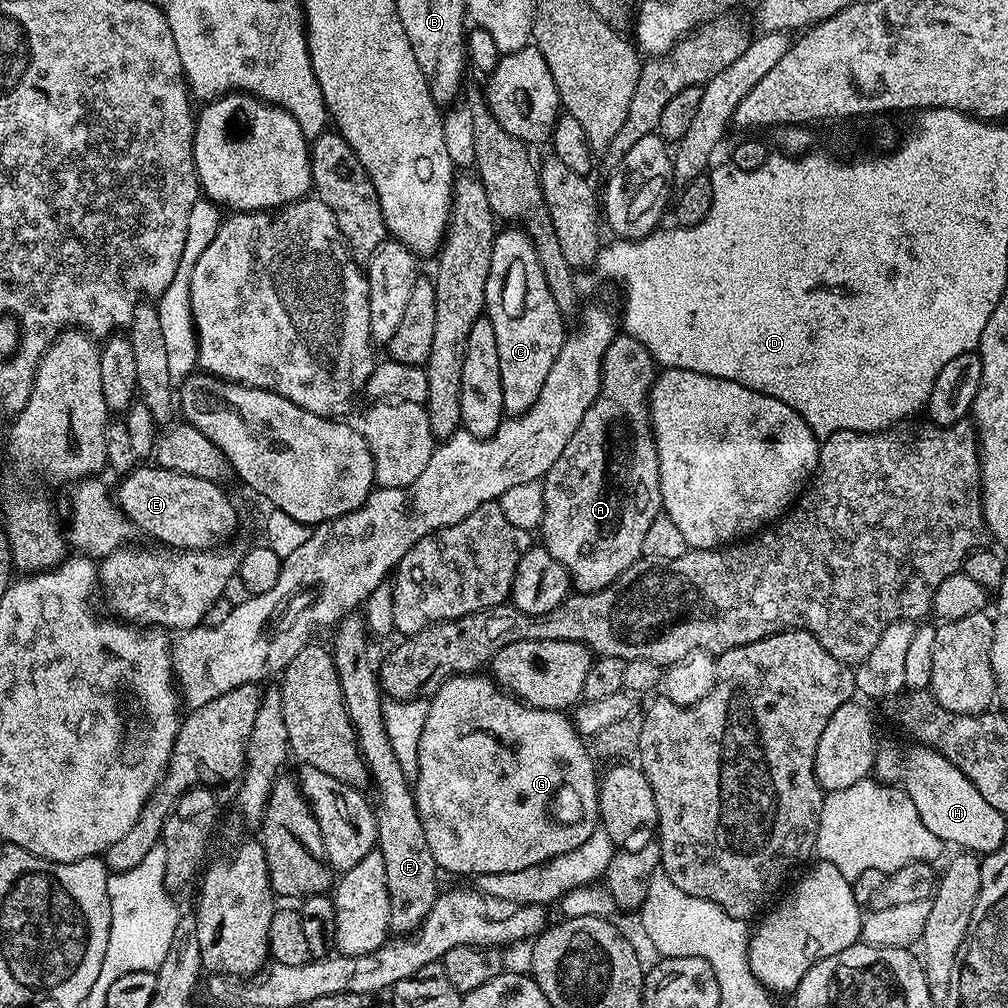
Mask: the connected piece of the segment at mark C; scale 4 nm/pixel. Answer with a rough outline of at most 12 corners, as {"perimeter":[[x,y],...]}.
{"perimeter":[[497,231],[484,311],[505,417],[538,402],[566,339],[532,237]]}

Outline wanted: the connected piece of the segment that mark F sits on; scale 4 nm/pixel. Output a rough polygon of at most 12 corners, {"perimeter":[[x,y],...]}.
{"perimeter":[[363,615],[330,643],[360,757],[376,783],[390,929],[438,895],[413,785],[394,758]]}

